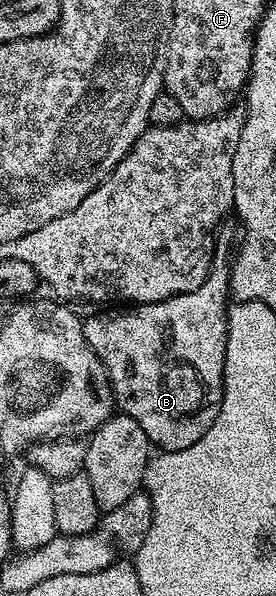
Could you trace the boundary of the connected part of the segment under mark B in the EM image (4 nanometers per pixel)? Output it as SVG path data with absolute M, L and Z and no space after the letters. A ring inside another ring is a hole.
M212 255L209 274L205 278L205 282L201 282L201 286L197 286L197 290L186 292L180 296L174 296L168 300L162 300L156 304L127 306L124 307L124 312L99 310L96 311L99 312L96 316L86 317L83 320L85 342L95 352L98 360L103 364L103 369L107 372L107 378L111 381L111 395L115 398L118 411L124 416L133 418L133 422L137 422L137 426L141 426L141 430L145 430L145 434L151 439L152 445L164 452L176 452L177 450L185 450L189 446L193 446L193 442L200 440L205 434L205 430L209 430L209 426L213 426L213 422L221 410L225 342L227 341L227 310L229 307L229 260L228 257L225 258L219 255Z

